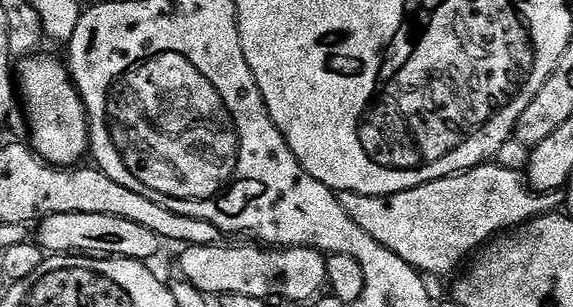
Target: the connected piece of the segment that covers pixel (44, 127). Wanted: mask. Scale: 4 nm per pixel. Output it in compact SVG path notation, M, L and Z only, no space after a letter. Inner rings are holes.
M39 53L36 57L27 57L17 65L17 93L25 110L25 120L29 126L29 144L38 157L43 157L51 165L75 167L89 153L91 132L87 129L87 112L83 106L81 95L77 91L75 81L71 78L66 64L47 53Z

